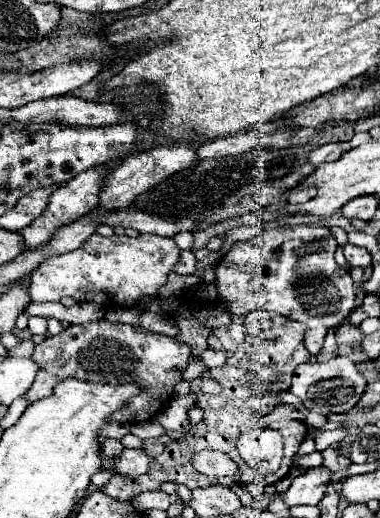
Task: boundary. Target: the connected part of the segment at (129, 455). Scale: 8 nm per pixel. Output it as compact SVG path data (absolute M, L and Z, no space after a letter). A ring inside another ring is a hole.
M123 450L119 460L105 456L105 452L101 452L101 456L103 456L101 470L109 470L121 476L141 476L149 470L149 464L153 462L143 450Z

